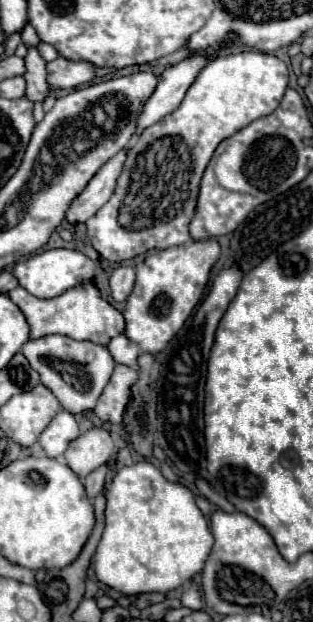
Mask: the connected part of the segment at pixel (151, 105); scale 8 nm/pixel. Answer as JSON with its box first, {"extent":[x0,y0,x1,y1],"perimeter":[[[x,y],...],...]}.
{"extent":[135,55,207,135],"perimeter":[[[189,55],[181,63],[167,67],[157,77],[157,87],[153,95],[145,101],[137,117],[137,131],[135,131],[137,135],[141,135],[143,129],[161,121],[165,115],[169,115],[173,109],[179,107],[189,85],[195,81],[197,73],[203,69],[205,63],[207,59],[203,55]]]}

